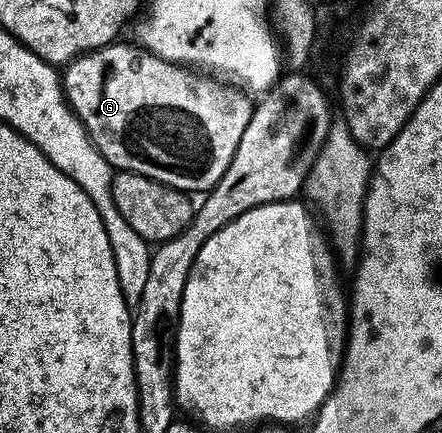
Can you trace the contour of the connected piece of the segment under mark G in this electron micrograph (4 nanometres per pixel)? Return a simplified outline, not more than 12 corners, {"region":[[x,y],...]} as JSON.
{"region":[[136,44],[64,66],[118,170],[201,195],[250,94]]}

